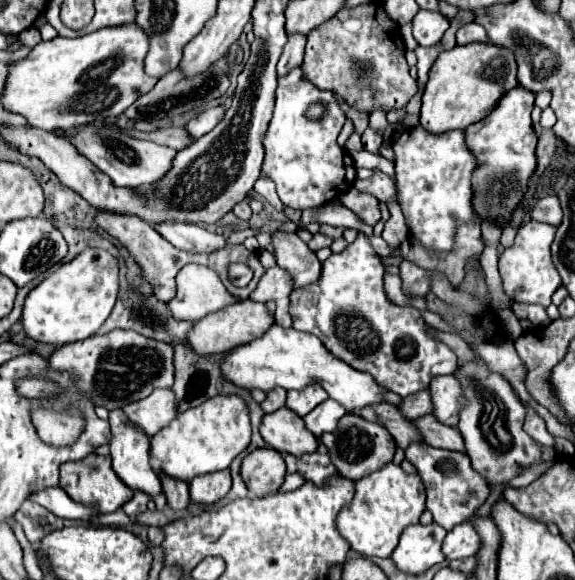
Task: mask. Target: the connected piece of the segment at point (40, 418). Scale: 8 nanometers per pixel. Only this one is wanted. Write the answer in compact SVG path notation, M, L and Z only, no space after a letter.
M46 408L34 410L32 420L38 436L46 444L72 444L82 432L82 416L78 412L52 412Z

